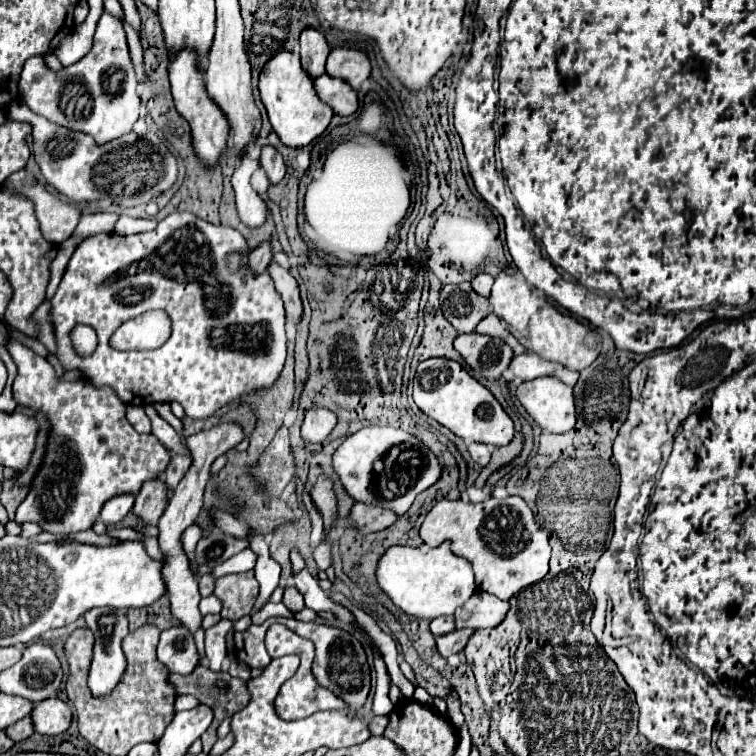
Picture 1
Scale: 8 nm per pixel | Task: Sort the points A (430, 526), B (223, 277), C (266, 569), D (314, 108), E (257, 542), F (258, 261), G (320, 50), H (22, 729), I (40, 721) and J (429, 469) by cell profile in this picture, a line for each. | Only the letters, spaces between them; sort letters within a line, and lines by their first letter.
A
B
C E
D
F
G
H
I
J

